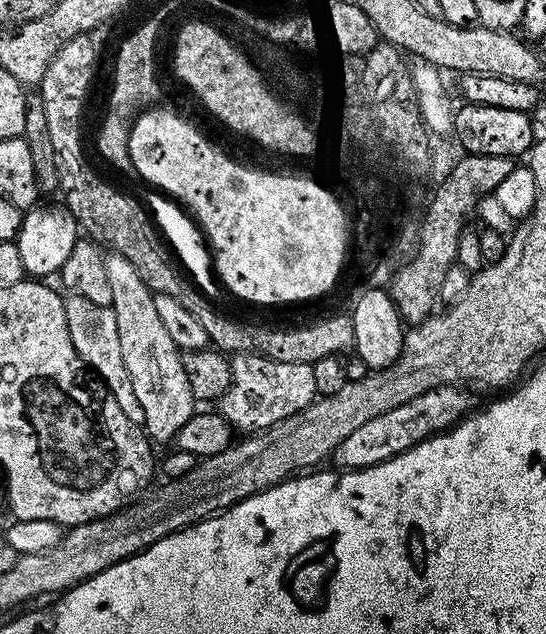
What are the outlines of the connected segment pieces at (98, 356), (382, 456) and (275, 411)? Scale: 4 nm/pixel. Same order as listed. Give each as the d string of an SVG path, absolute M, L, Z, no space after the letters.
M69 295L64 301L66 310L66 326L70 330L70 342L74 342L74 350L84 359L85 365L114 394L114 402L122 406L126 418L130 422L143 425L144 411L134 395L134 382L126 370L126 362L122 362L122 345L118 343L118 318L106 306L94 306L90 298Z
M447 384L438 386L426 394L418 394L418 398L410 398L402 406L394 406L394 410L386 410L378 418L370 418L363 426L358 426L354 434L349 434L338 442L334 453L339 467L344 470L369 468L375 464L381 464L392 460L398 454L410 450L421 440L429 440L437 432L446 432L453 424L459 424L465 416L473 411L472 396L467 387Z
M242 352L231 357L232 381L218 401L218 411L233 429L244 434L255 434L298 414L317 399L314 370L310 364L278 362L267 356Z

